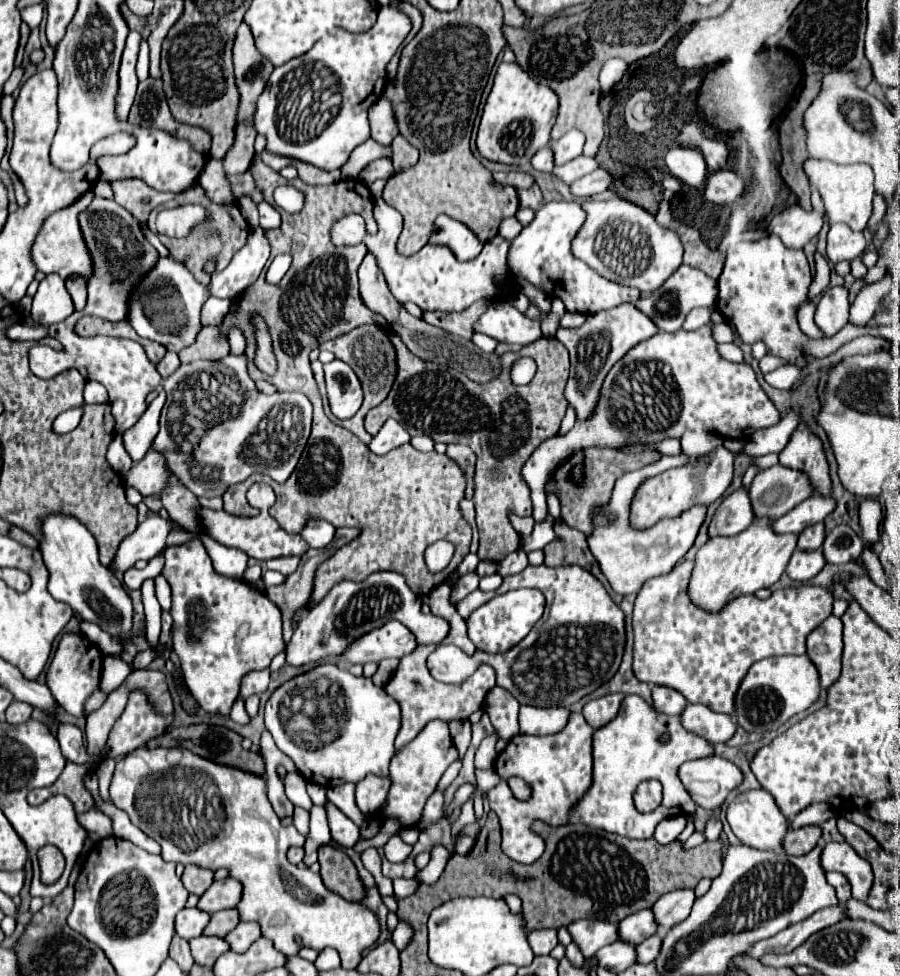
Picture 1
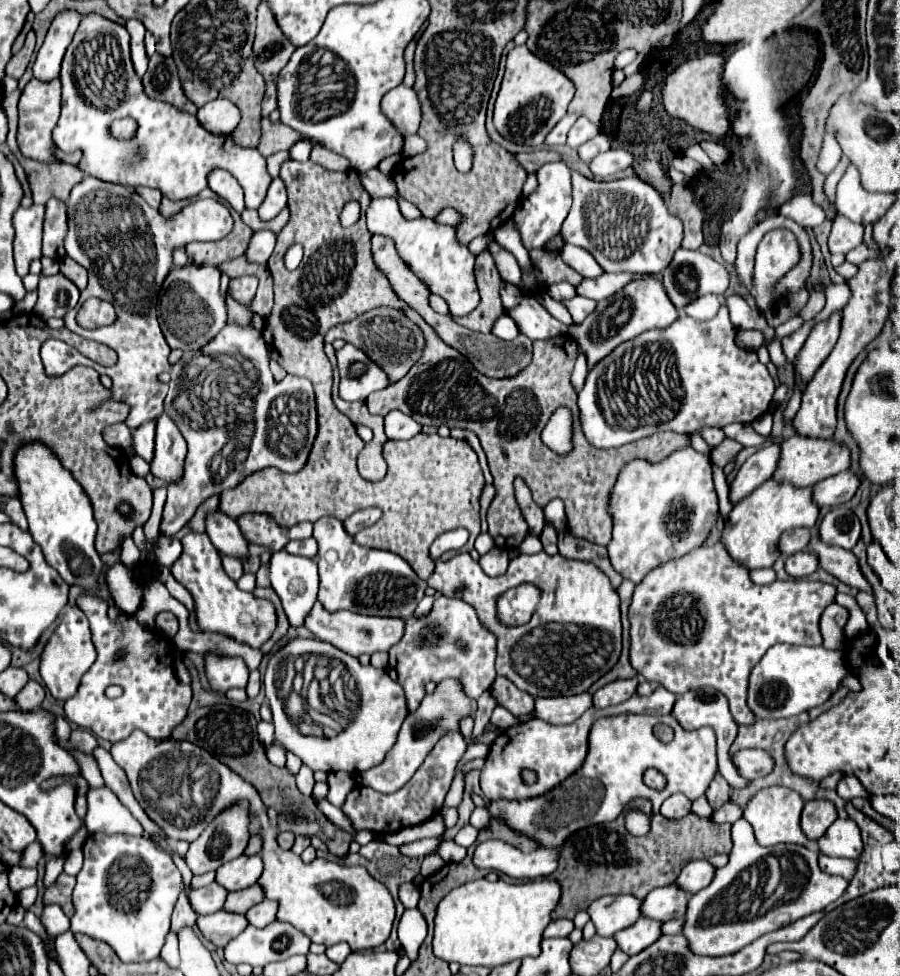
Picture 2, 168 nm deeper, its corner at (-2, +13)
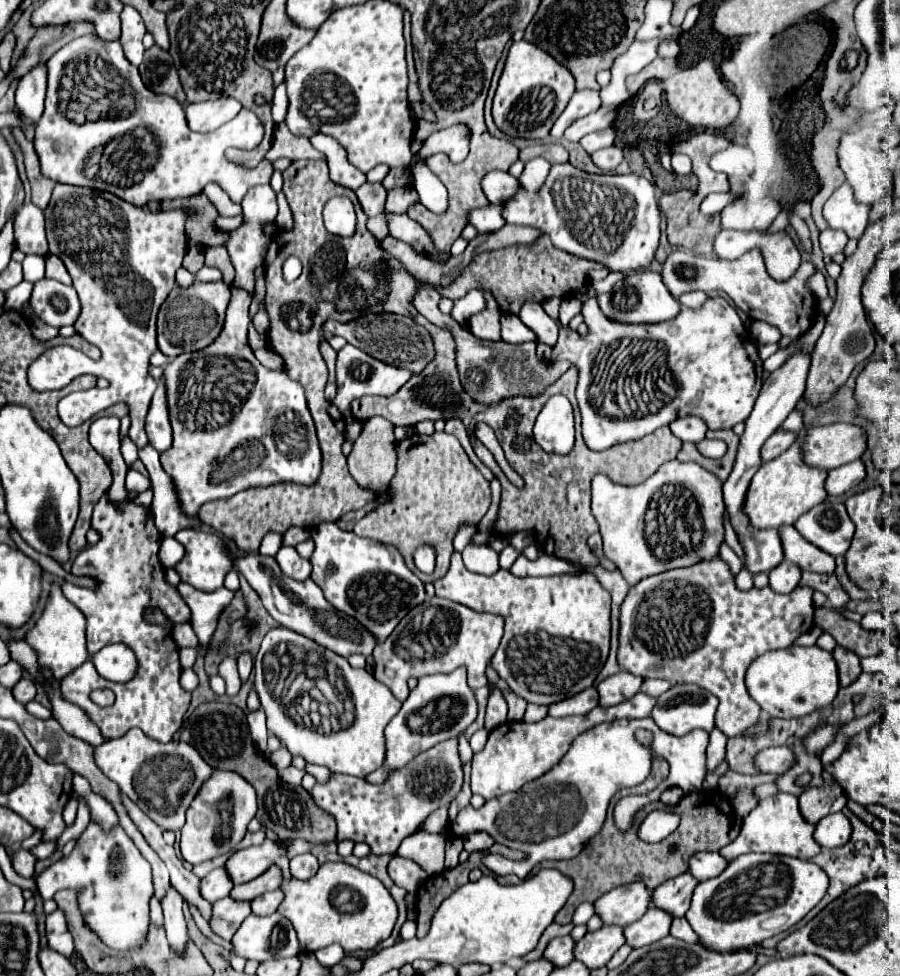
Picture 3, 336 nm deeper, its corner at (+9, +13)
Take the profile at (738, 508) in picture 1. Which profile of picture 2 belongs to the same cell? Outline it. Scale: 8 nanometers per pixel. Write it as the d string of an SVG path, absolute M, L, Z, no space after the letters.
M770 445L766 449L756 451L746 463L740 467L736 479L730 483L730 503L736 505L746 499L758 485L762 485L776 469L776 461L780 455L778 445Z

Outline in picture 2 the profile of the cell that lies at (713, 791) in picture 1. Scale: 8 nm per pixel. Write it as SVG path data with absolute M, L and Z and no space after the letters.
M742 749L730 755L730 759L740 771L740 775L744 775L744 779L750 779L748 771L752 771L752 779L764 777L772 771L772 759L762 749Z

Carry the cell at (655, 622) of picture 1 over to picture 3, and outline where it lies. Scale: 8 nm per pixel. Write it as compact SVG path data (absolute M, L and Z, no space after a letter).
M717 557L701 561L691 567L671 569L653 577L645 577L621 605L621 633L619 633L619 665L621 669L639 677L667 679L673 685L695 683L719 699L715 725L727 737L739 737L747 727L757 723L761 707L749 697L745 687L747 667L759 655L775 649L787 649L793 641L813 627L813 589L797 587L791 595L773 593L769 587L739 591L731 577L729 565Z

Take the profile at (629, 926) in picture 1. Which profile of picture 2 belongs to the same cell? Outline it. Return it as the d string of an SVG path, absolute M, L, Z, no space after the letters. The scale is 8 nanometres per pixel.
M666 885L666 887L650 891L644 897L644 901L640 905L640 913L642 913L642 917L660 919L664 923L670 919L684 917L686 903L688 903L688 895L684 891L680 891L678 887Z

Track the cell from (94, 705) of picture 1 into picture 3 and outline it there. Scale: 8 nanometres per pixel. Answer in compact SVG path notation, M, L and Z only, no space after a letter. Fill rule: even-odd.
M103 495L93 509L91 527L101 535L95 545L85 547L73 561L71 573L75 577L95 579L95 589L85 589L75 583L63 583L65 597L75 603L87 617L87 651L95 655L95 649L103 649L107 643L129 645L139 661L139 673L133 681L121 685L101 679L91 661L85 661L77 671L71 671L61 679L63 697L79 705L101 729L107 739L117 739L129 729L139 727L145 735L155 741L169 743L173 735L181 729L183 715L189 709L191 693L179 685L181 663L179 647L173 641L171 627L161 627L157 623L145 621L145 609L161 609L169 623L189 623L191 611L181 599L177 587L169 585L165 579L163 563L159 561L161 533L153 523L153 515L147 507L137 503L115 505ZM111 587L111 589L109 589ZM139 589L139 591L137 591ZM95 689L111 689L115 693L113 707L95 705L89 695Z

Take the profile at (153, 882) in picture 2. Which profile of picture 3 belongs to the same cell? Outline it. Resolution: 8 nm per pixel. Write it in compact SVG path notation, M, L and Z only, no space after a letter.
M91 821L77 839L75 849L67 857L49 865L35 881L43 899L51 899L61 889L77 891L85 923L111 949L129 951L145 943L149 927L149 899L153 895L151 867L123 827L115 825L105 831L99 823Z

